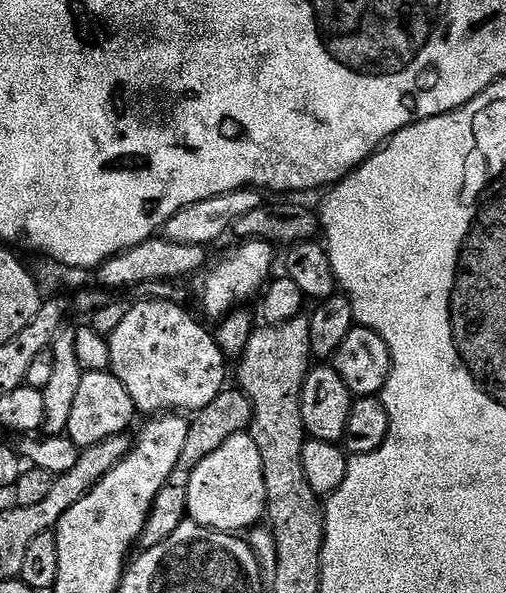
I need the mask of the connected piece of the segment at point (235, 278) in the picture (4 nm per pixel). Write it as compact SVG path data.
M241 241L240 246L232 246L220 259L209 261L199 275L200 283L196 286L196 298L200 306L215 320L223 319L233 310L243 307L252 297L263 291L273 273L272 261L277 261L278 254L270 242Z

